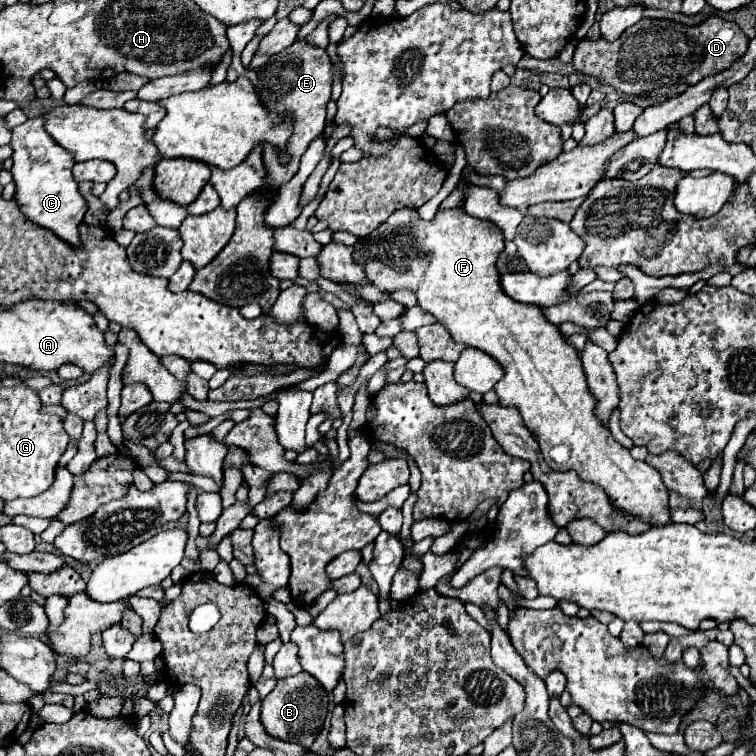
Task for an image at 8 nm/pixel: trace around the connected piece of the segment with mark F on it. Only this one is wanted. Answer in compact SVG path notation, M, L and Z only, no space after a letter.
M440 208L430 222L420 220L416 210L398 210L374 234L362 238L354 246L354 260L360 266L366 266L366 276L378 290L386 292L412 288L418 296L420 308L434 314L450 330L456 342L478 348L502 364L504 378L494 386L496 394L500 396L500 404L514 406L520 412L526 428L536 434L540 452L552 470L572 468L580 474L582 480L602 486L614 506L620 510L640 518L652 518L656 526L668 524L668 490L660 474L646 462L634 460L630 452L612 438L610 430L598 422L594 416L594 396L586 386L586 376L578 352L566 342L558 326L546 322L540 306L518 304L502 294L502 286L498 284L498 270L494 270L502 246L504 236L498 226L494 226L490 220L468 216L464 210Z

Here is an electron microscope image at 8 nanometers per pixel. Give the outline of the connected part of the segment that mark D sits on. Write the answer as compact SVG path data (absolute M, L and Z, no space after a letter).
M718 16L708 18L700 26L684 26L684 24L676 24L670 20L642 18L630 30L626 30L616 42L602 42L602 38L596 42L582 40L574 52L572 62L584 76L598 78L602 84L608 84L618 92L638 96L642 92L654 90L654 88L664 86L664 84L672 84L676 80L684 80L688 84L698 84L700 80L704 80L708 76L714 76L714 74L728 70L746 50L748 50L746 34L736 24L722 20Z

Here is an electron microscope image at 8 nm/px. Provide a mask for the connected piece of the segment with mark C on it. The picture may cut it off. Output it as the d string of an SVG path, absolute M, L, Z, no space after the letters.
M42 116L28 118L24 124L16 126L12 130L10 146L14 148L12 154L14 166L10 170L16 184L14 200L18 202L20 210L38 226L52 230L60 240L68 242L72 248L82 246L78 228L84 220L88 204L78 192L78 182L72 176L72 166L74 166L72 154L62 146L58 146L54 138L50 138L50 134L44 128Z

